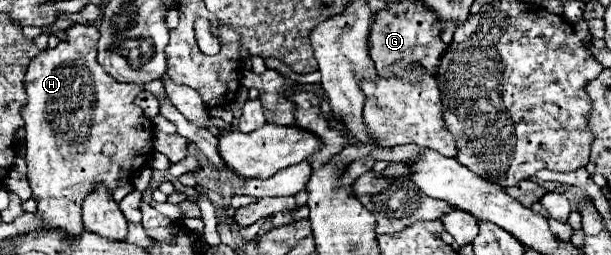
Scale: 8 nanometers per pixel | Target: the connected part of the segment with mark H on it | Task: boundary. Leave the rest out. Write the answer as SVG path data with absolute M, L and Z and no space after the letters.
M76 23L66 33L68 41L60 41L56 49L46 49L32 59L26 73L28 103L24 105L22 117L26 123L24 157L28 163L28 181L32 187L32 197L38 205L36 215L42 219L42 225L30 233L36 235L42 229L56 229L60 235L76 239L84 229L80 219L82 201L96 189L96 185L104 185L112 193L122 181L130 181L140 167L148 165L154 151L154 131L152 121L146 119L142 109L134 105L134 99L142 89L138 85L118 83L112 75L104 73L96 61L96 29Z

